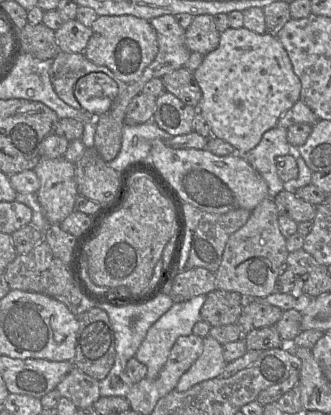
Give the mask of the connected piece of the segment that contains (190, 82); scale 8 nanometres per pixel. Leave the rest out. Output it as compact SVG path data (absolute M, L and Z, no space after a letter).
M182 67L167 73L161 79L166 92L175 95L186 105L198 107L202 92L192 72Z

